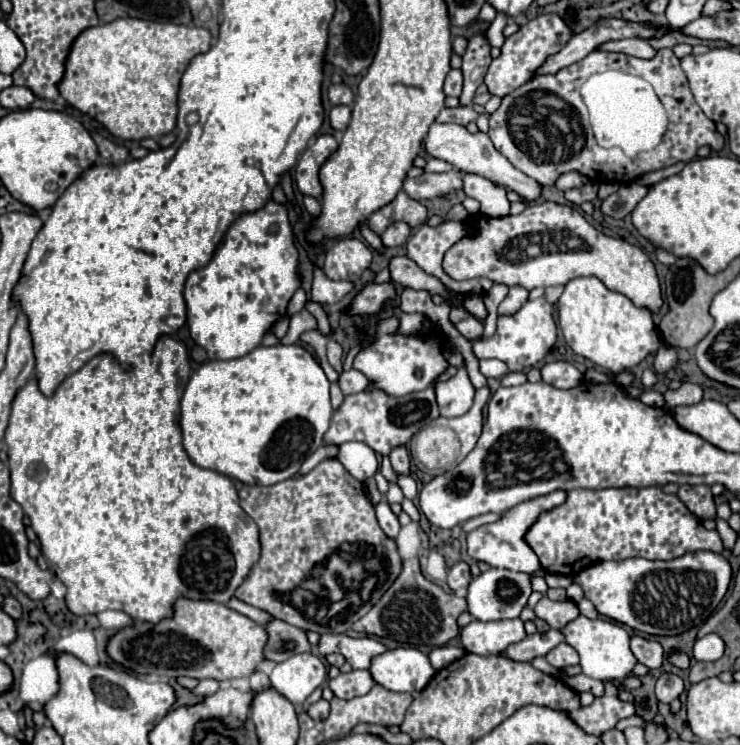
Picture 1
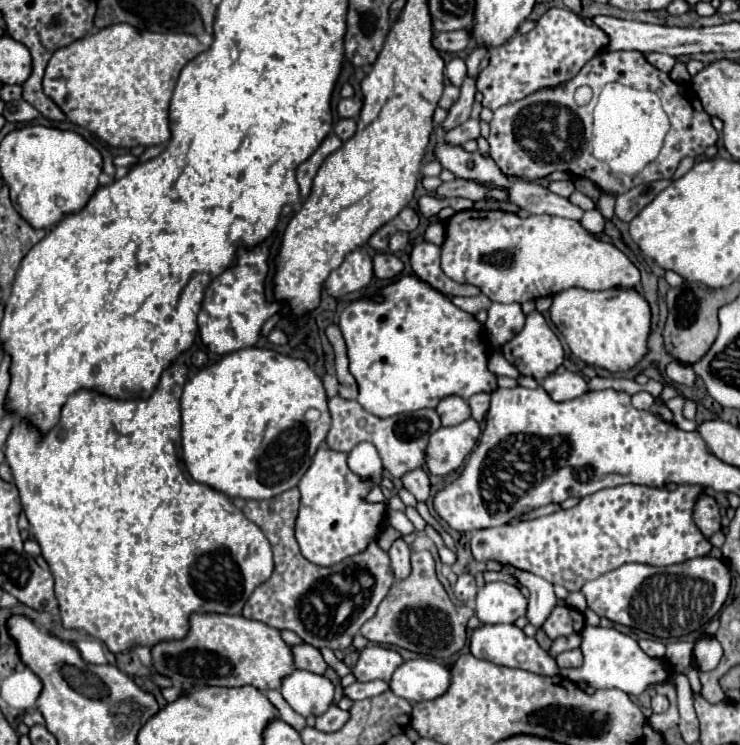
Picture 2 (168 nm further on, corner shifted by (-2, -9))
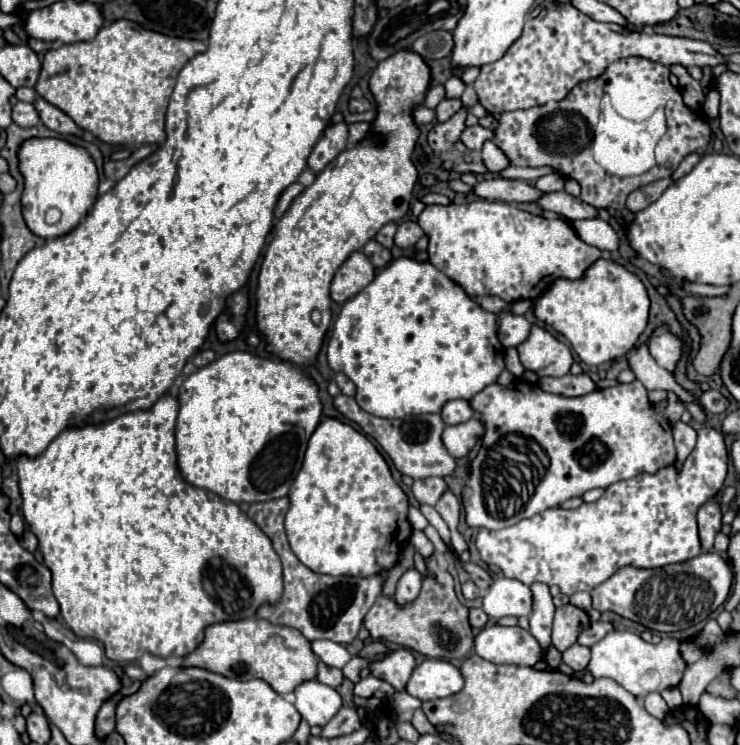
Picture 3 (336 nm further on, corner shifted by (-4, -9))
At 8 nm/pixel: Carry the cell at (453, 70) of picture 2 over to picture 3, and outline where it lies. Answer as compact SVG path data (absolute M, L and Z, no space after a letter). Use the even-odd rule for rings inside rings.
M450 77L450 79L444 83L444 87L446 87L446 97L448 97L448 99L460 99L460 95L462 95L462 91L464 91L464 83L462 83L458 77Z

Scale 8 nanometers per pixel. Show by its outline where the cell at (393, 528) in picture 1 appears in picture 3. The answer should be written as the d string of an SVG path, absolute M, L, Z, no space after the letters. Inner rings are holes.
M410 569L400 577L394 601L398 605L406 605L406 603L410 603L410 601L414 601L418 597L420 589L422 589L422 577L420 577L420 573L416 569Z

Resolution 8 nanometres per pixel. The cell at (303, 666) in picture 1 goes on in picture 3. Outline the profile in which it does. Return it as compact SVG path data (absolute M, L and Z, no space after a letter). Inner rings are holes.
M316 679L298 685L294 695L296 695L294 705L300 711L302 719L308 721L308 725L324 727L342 707L342 699L338 691L318 683Z

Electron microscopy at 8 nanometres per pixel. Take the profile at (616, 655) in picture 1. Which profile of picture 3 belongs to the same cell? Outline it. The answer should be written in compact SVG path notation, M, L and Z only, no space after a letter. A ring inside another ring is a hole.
M612 631L602 641L592 647L592 659L586 667L588 673L598 677L608 677L622 685L636 697L646 697L648 693L662 693L668 687L676 687L682 681L686 661L680 653L680 641L674 637L664 637L660 643L646 643L640 635L630 631Z

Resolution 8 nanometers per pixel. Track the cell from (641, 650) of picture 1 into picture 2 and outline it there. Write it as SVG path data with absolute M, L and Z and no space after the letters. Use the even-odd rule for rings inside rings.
M642 639L640 641L640 649L644 653L648 653L650 657L664 657L666 655L666 645L660 641L650 641L650 639Z

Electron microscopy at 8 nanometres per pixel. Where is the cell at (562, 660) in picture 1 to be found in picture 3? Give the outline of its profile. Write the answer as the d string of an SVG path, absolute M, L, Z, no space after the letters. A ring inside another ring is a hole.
M576 643L576 645L568 647L568 649L562 653L562 659L564 659L564 663L568 663L574 671L582 671L582 669L586 669L586 665L588 665L588 661L590 661L590 649Z

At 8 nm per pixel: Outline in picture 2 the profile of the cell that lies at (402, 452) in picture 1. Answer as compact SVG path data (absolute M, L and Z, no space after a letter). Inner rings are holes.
M414 469L408 471L402 477L402 485L418 499L418 501L426 501L430 497L430 481L428 481L428 473L424 469Z

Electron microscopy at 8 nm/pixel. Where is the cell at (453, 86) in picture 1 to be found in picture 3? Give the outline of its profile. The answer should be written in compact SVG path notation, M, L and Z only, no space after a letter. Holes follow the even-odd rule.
M442 99L440 105L436 107L436 121L438 123L448 121L454 113L458 113L458 109L462 109L460 99Z

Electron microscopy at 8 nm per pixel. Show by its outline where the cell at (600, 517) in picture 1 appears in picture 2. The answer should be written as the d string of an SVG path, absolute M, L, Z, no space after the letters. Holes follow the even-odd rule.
M620 485L620 487L614 487L614 489L602 489L594 495L588 495L584 497L578 505L574 505L572 509L568 511L556 511L552 515L546 515L546 517L540 517L540 519L532 519L532 521L522 521L522 523L516 523L516 525L502 525L502 527L492 527L492 529L480 529L480 531L474 531L472 533L472 555L476 561L498 561L502 565L510 563L518 569L524 569L524 571L532 571L534 575L554 583L554 585L562 585L566 587L570 593L572 591L580 591L580 587L586 583L586 581L592 581L612 569L618 569L620 565L624 563L646 563L646 565L654 565L654 567L666 567L666 565L676 565L676 563L684 563L688 559L696 559L696 557L704 557L704 555L710 555L712 551L712 543L700 533L700 529L694 525L692 521L692 507L694 507L694 501L700 493L700 487L692 487L692 485L680 485L676 487L674 491L670 489L650 489L650 487L642 487L642 485Z

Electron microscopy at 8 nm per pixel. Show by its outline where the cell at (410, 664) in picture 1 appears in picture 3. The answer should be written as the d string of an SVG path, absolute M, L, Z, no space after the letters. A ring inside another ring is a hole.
M426 659L414 669L406 691L420 701L430 701L438 697L450 697L462 687L464 677L458 667L442 659Z

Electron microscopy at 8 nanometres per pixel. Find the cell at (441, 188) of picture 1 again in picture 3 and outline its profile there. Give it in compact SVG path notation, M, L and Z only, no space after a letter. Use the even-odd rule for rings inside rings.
M494 177L488 181L480 181L474 187L474 193L480 199L490 199L490 201L506 201L506 203L532 203L538 201L544 193L526 181L516 181L516 179L504 179L504 177Z

